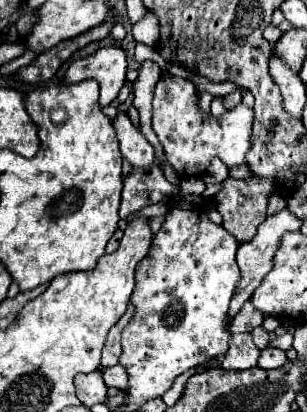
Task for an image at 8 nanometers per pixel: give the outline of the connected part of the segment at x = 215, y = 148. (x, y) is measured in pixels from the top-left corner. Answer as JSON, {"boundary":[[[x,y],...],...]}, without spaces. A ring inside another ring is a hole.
{"boundary":[[[164,74],[158,80],[152,104],[152,130],[164,146],[168,164],[178,176],[202,176],[214,156],[218,156],[228,168],[246,164],[244,156],[250,150],[250,134],[254,120],[254,110],[250,106],[238,104],[232,110],[226,110],[224,116],[214,118],[212,114],[202,112],[194,82],[172,74]]]}

